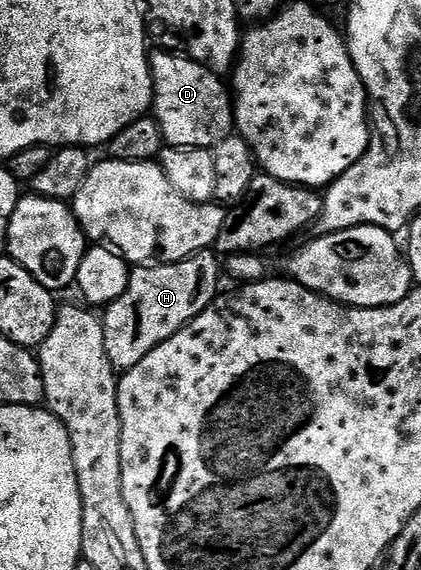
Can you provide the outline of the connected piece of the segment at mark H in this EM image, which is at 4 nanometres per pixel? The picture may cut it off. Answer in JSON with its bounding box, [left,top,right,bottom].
[101,251,220,371]

